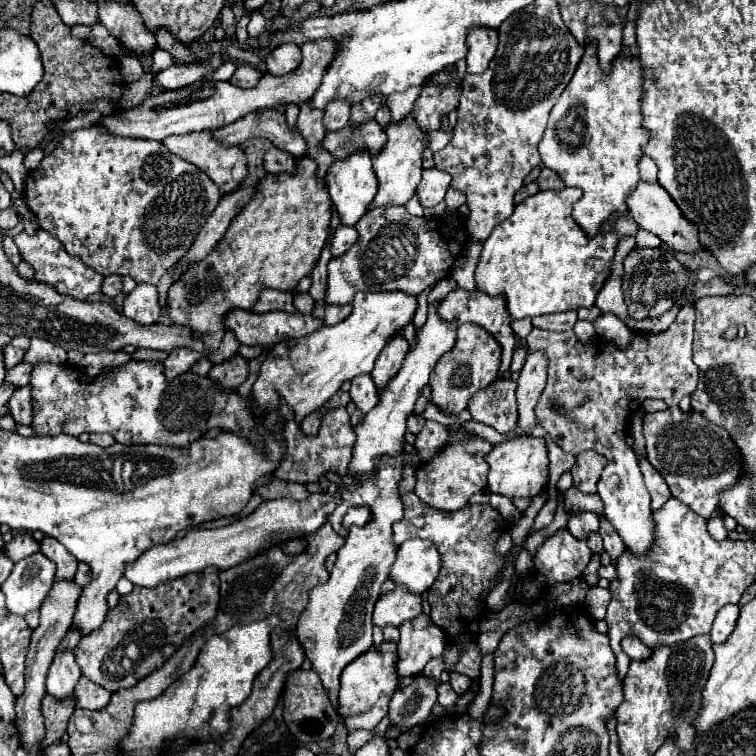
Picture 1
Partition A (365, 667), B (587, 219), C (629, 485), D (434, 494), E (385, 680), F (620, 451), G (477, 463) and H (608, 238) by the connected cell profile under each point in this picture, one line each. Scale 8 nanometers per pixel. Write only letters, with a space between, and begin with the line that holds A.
A E
B
C F
D G
H

